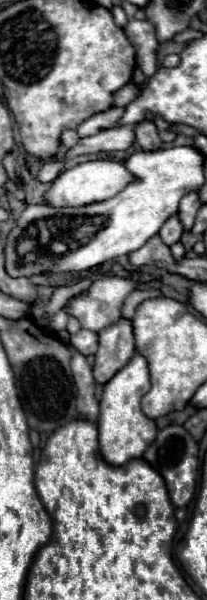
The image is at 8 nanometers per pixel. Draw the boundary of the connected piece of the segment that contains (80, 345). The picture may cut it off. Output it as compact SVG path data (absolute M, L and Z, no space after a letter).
M80 329L76 335L70 337L70 343L82 355L94 355L98 349L98 335L88 329Z

